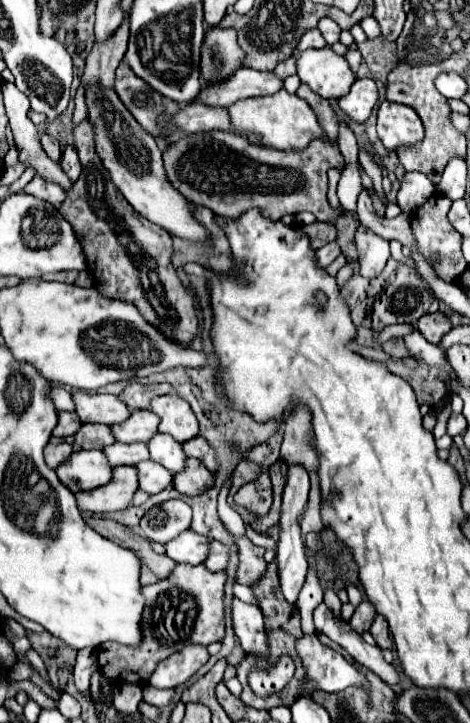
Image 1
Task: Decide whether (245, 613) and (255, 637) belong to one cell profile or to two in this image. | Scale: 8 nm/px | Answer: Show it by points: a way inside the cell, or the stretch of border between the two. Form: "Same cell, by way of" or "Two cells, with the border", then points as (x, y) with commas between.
Same cell, by way of (252, 625)

